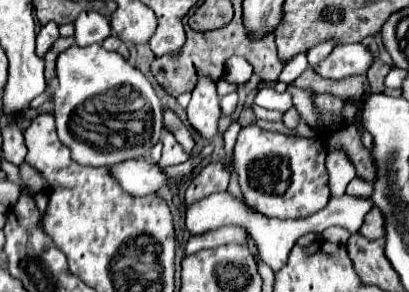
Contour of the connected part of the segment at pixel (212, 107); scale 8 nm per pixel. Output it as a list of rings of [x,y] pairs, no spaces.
[[[201,78],[187,106],[189,124],[201,138],[211,140],[217,134],[219,116],[221,116],[221,108],[219,108],[219,96],[215,90],[215,82],[211,82],[211,78]]]

